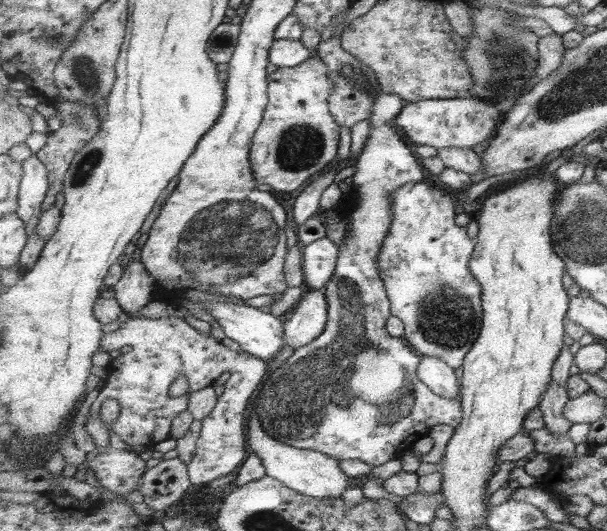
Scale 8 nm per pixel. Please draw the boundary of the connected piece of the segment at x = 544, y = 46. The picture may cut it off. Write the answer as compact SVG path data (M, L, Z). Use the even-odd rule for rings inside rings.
M558 33L541 38L541 41L539 41L539 65L537 65L531 81L525 85L523 94L537 86L538 82L547 80L557 68L562 66L563 57L567 51L567 48L563 46L562 42L563 36Z

